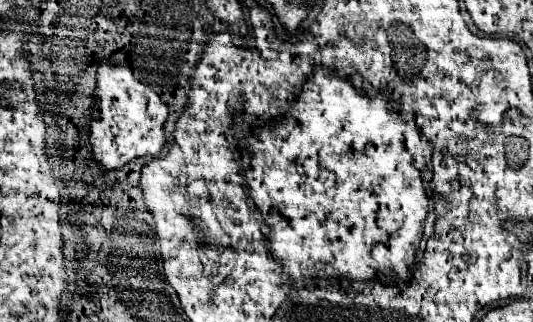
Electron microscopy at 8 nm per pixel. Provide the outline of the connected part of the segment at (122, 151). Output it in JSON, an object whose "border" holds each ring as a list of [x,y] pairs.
{"border":[[[101,62],[101,68],[97,72],[95,98],[99,118],[91,122],[89,140],[93,146],[93,158],[105,170],[119,168],[131,162],[133,158],[157,156],[163,150],[167,142],[163,126],[169,116],[169,108],[151,88],[135,80],[127,66],[113,66],[109,62]]]}

